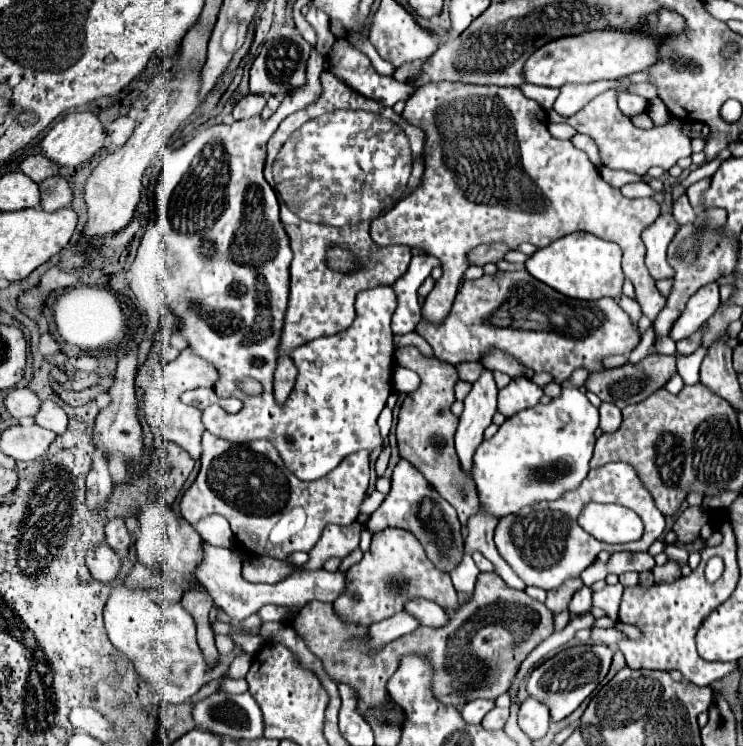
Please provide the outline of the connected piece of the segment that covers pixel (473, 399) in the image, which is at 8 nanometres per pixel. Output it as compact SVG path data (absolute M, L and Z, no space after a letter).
M484 370L480 380L472 384L470 394L464 398L464 412L460 416L454 440L466 476L472 476L474 452L484 440L484 430L492 424L492 416L496 414L496 394L498 388L494 384L492 372Z

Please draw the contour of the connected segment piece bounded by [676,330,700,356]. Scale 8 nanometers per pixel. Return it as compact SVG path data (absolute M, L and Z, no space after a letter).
M698 330L696 334L692 334L690 338L676 342L678 354L682 354L682 356L690 356L690 354L692 354L692 352L694 352L698 346L700 346L700 330Z

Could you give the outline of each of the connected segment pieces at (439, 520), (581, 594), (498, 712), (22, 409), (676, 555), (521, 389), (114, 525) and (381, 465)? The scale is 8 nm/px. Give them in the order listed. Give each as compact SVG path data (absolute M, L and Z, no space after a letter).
M400 460L392 472L392 488L380 508L370 516L366 524L370 534L384 528L404 528L410 530L426 548L428 558L444 572L450 572L464 554L464 542L460 534L460 522L456 510L428 484L428 480L412 466L408 460Z
M582 586L570 602L570 612L572 614L584 614L590 608L592 608L592 590L588 586Z
M492 708L486 716L484 716L484 720L482 720L482 726L486 728L486 730L500 730L500 728L504 728L504 724L506 724L506 720L508 720L508 708Z
M14 388L6 394L4 400L8 412L14 418L24 418L24 416L36 416L36 410L40 410L40 398L28 390L28 388Z
M667 545L664 552L670 559L678 562L680 567L688 563L689 552L681 546Z
M526 376L514 378L498 394L498 412L502 412L506 418L510 418L512 414L518 414L520 410L536 406L542 396L544 396L542 388L538 388Z
M112 518L108 524L106 524L106 544L118 552L120 556L126 556L126 550L130 546L130 534L126 530L126 524L122 518Z
M390 446L384 447L376 460L376 464L374 464L374 470L376 470L376 476L378 476L378 478L382 478L382 476L384 476L384 472L386 472L390 456Z

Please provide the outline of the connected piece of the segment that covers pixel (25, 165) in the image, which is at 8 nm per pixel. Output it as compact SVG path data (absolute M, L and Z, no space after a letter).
M34 154L34 156L28 156L22 164L20 164L20 170L30 176L34 182L42 182L50 176L54 176L58 172L58 164L48 160L44 154Z

